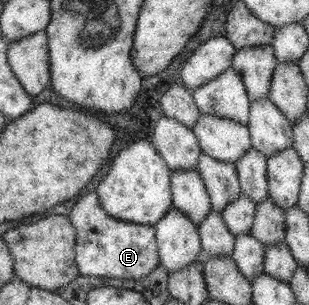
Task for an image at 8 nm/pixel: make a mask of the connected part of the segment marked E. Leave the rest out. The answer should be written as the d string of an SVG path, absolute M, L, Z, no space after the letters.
M94 191L78 199L70 211L70 222L76 231L75 263L81 275L138 280L160 265L155 228L108 215Z

